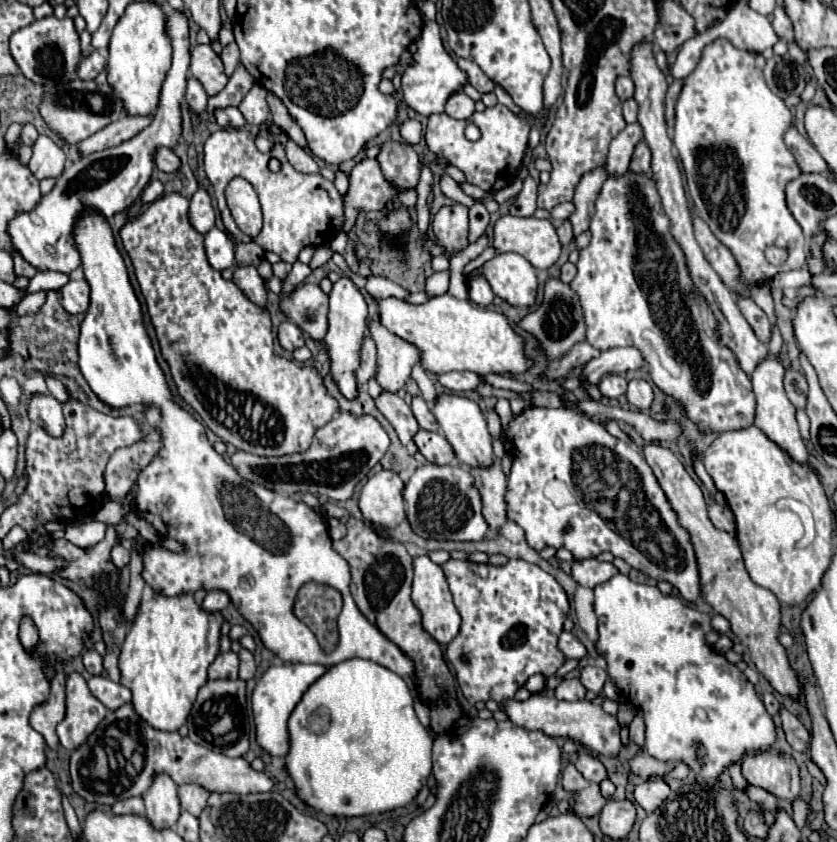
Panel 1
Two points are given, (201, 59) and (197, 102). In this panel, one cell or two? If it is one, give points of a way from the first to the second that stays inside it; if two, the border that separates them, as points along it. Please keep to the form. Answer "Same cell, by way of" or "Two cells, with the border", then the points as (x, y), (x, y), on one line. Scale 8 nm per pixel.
Two cells, with the border (189, 75), (193, 75), (194, 78), (197, 78), (202, 83), (202, 86), (204, 86), (204, 90), (206, 90), (206, 94), (208, 94), (209, 97)

